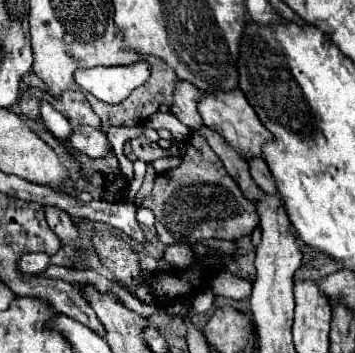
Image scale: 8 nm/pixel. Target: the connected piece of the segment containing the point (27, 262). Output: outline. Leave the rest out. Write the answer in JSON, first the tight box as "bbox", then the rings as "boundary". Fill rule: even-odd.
{"bbox":[20,254,50,274],"boundary":[[[24,254],[20,258],[20,272],[26,272],[26,274],[40,274],[48,268],[50,264],[50,256],[48,254]]]}

